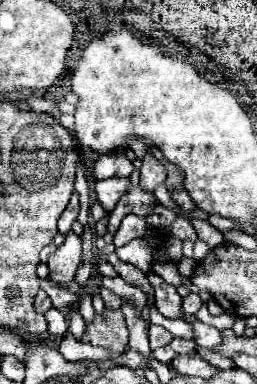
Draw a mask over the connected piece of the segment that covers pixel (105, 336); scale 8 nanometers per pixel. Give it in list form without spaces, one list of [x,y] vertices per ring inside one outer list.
[[[106,308],[104,314],[96,314],[90,324],[86,324],[86,332],[80,342],[88,342],[92,346],[102,346],[110,354],[122,354],[128,350],[128,330],[124,322],[122,310]]]

